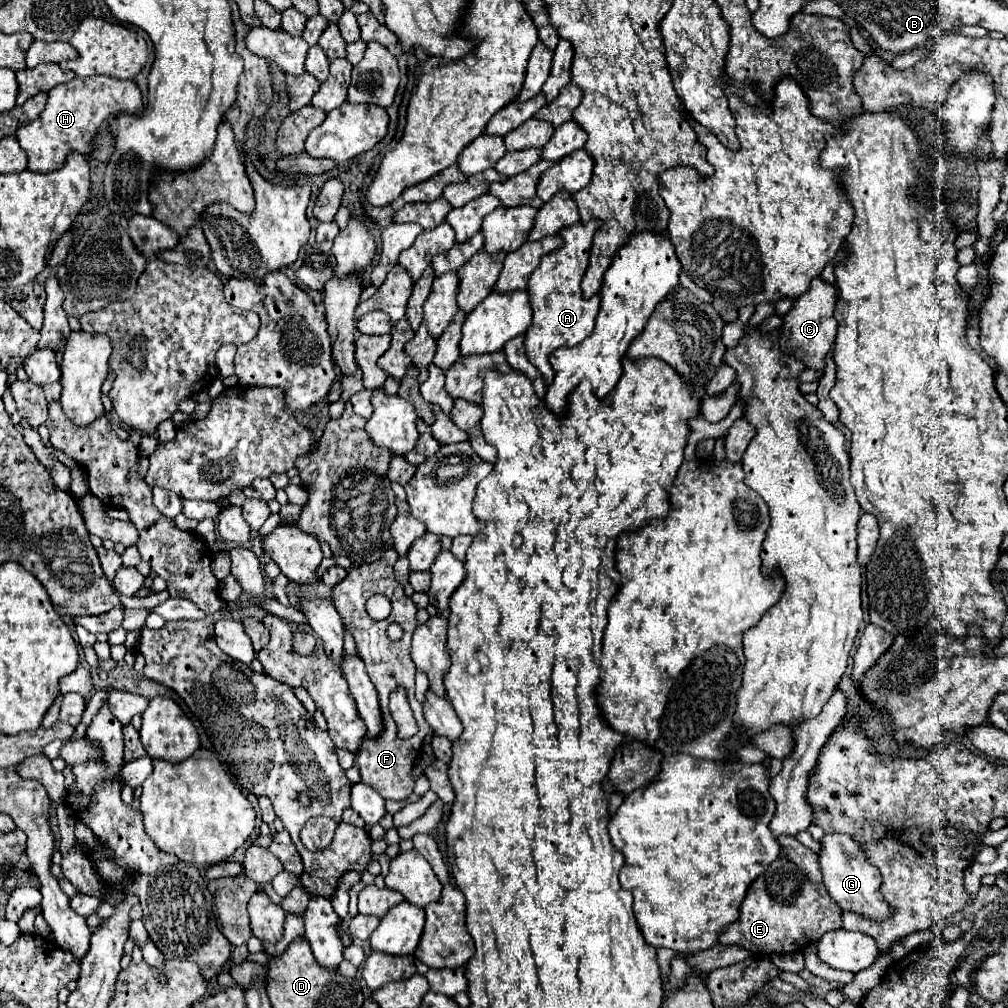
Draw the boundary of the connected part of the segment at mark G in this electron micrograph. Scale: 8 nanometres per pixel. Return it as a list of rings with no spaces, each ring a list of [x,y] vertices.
[[[840,833],[824,835],[820,843],[822,843],[820,867],[824,873],[824,885],[830,897],[840,905],[840,909],[858,913],[864,919],[870,919],[876,923],[890,919],[894,915],[894,909],[892,905],[888,905],[888,901],[884,901],[884,895],[880,893],[882,875],[874,865],[866,861],[860,845],[848,835],[840,835]]]

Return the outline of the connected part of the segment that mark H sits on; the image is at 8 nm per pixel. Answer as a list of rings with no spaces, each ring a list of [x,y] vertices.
[[[104,75],[86,79],[76,77],[48,91],[46,109],[40,113],[36,121],[20,127],[16,131],[16,139],[28,155],[28,169],[34,173],[50,173],[62,167],[70,151],[88,155],[92,149],[92,137],[104,121],[120,113],[140,113],[142,109],[142,93],[134,81],[120,81]]]

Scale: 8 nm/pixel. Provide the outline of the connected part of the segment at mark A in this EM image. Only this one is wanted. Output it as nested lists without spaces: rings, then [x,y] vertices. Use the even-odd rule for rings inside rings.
[[[592,219],[588,223],[578,221],[576,225],[568,225],[560,229],[558,237],[564,241],[556,253],[548,253],[540,259],[538,269],[532,271],[528,281],[528,299],[532,307],[532,325],[526,331],[526,355],[532,365],[538,367],[544,381],[550,385],[554,371],[548,363],[548,355],[558,347],[576,347],[580,341],[588,337],[594,329],[594,319],[600,305],[600,293],[586,299],[580,289],[582,275],[588,267],[590,247],[592,247],[592,235],[600,227],[600,221]]]

